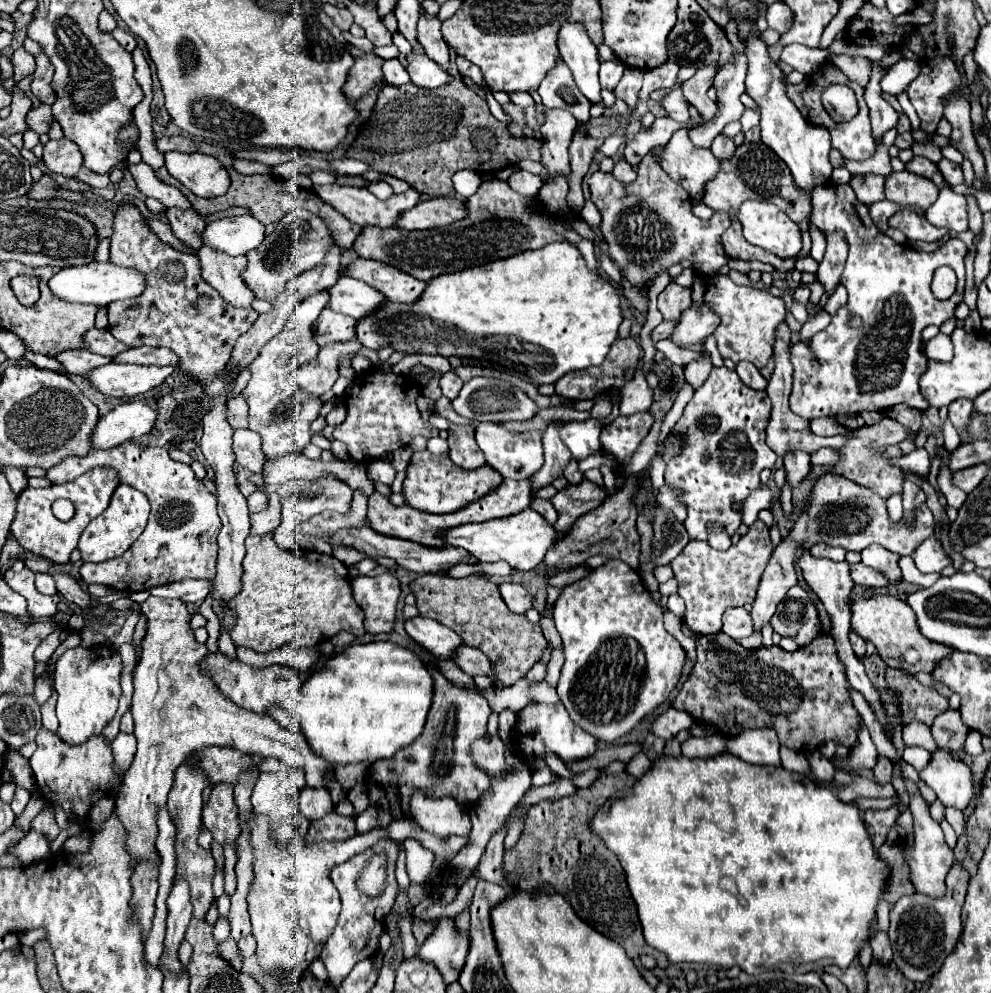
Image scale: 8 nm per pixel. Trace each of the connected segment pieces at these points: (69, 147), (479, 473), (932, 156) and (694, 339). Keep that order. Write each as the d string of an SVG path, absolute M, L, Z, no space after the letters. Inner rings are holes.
M50 140L44 146L44 166L50 174L64 174L64 176L76 176L82 166L82 154L76 144L70 140Z
M424 450L424 452L414 452L408 466L408 474L404 478L402 494L406 498L406 504L416 510L430 514L448 514L448 512L458 512L460 508L464 508L464 504L472 504L472 500L480 500L480 496L486 496L488 492L492 492L492 488L500 486L502 480L504 478L500 476L500 472L496 472L490 464L484 464L468 472L466 468L456 468L452 460L434 456L428 450Z
M930 134L926 142L914 142L914 154L924 156L932 162L938 162L942 158L942 146L948 146L950 138L944 138L940 134Z
M692 306L682 314L670 340L678 348L688 348L698 342L704 342L716 330L718 324L720 318L708 306Z

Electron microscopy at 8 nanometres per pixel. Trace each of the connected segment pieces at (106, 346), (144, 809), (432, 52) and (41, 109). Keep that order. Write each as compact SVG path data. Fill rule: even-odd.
M92 328L84 334L84 344L90 352L94 354L102 354L102 356L116 356L124 350L128 350L126 344L120 344L108 330L104 328Z
M150 596L142 604L142 612L148 618L148 632L142 642L142 658L134 670L134 698L132 698L132 714L136 724L136 738L138 738L138 750L136 756L120 784L114 814L118 816L122 828L124 828L124 842L126 850L134 864L140 864L140 860L160 860L160 854L156 850L156 838L158 838L158 810L166 808L168 792L174 782L174 770L182 764L182 760L188 756L188 752L204 746L232 746L236 750L258 754L258 756L272 756L282 760L290 768L302 768L306 760L312 758L312 752L308 750L308 742L300 732L292 732L284 726L280 726L276 720L264 714L248 712L246 708L238 708L228 700L212 680L208 680L198 664L208 654L208 648L194 640L194 632L190 628L190 614L186 610L186 604L176 598L156 598Z
M422 10L422 16L418 20L418 40L420 40L424 52L428 54L430 60L438 62L444 70L450 68L450 50L440 34L440 20L438 18L428 20L424 16L424 10Z
M40 104L38 108L32 108L26 116L26 124L30 130L36 130L38 134L48 134L52 122L56 122L52 108L48 104Z

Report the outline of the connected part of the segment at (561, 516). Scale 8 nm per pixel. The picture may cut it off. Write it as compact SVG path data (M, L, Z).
M582 480L578 486L568 486L566 490L560 490L552 498L552 504L558 512L558 522L554 528L568 530L576 522L576 518L600 506L604 498L606 498L606 490L588 480Z

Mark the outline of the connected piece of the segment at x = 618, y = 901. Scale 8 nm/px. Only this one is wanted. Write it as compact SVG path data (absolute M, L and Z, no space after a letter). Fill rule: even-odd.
M600 776L592 786L580 788L574 796L562 800L542 800L530 808L526 818L526 828L514 848L504 852L502 870L510 886L520 890L534 890L542 882L550 882L556 892L560 892L574 908L574 912L590 924L600 934L616 940L632 960L640 954L646 954L650 948L642 936L636 904L628 892L624 870L620 884L620 862L604 846L604 842L588 830L588 820L592 814L628 784L634 784L634 778L620 776Z

